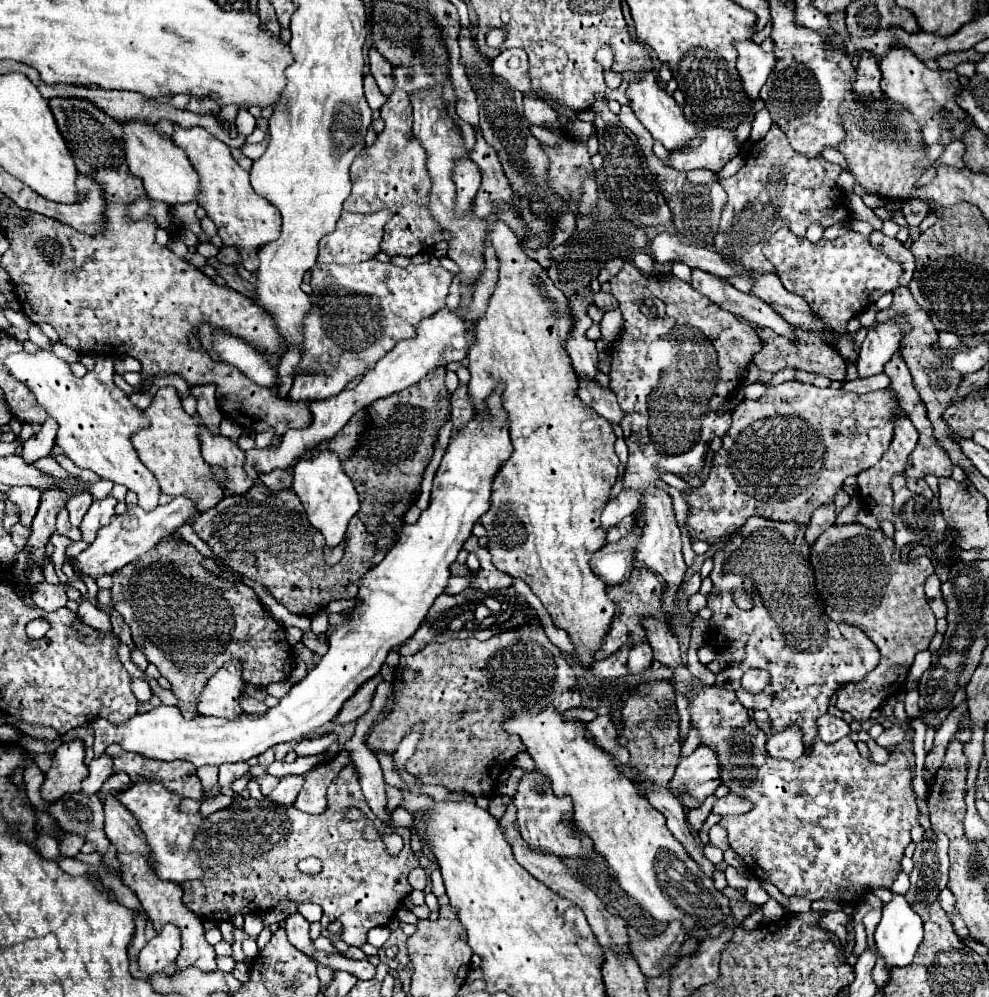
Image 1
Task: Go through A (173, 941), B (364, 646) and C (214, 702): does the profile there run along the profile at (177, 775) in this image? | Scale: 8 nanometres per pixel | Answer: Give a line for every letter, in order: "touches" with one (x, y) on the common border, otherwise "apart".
A: apart
B: touches (166, 760)
C: apart

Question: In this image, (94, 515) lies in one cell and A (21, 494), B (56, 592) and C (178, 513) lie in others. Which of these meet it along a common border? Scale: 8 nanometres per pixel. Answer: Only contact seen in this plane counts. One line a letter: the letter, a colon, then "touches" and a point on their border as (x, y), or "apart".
A: apart
B: apart
C: touches (100, 528)

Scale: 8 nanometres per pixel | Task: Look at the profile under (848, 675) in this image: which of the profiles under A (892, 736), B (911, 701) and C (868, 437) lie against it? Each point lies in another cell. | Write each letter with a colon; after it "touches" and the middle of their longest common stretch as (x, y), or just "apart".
A: apart
B: apart
C: touches (767, 518)

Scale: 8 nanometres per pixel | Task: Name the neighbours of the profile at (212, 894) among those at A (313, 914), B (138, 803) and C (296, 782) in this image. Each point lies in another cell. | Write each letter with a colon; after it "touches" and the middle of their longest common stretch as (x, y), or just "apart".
A: touches (315, 904)
B: touches (198, 855)
C: touches (278, 804)

